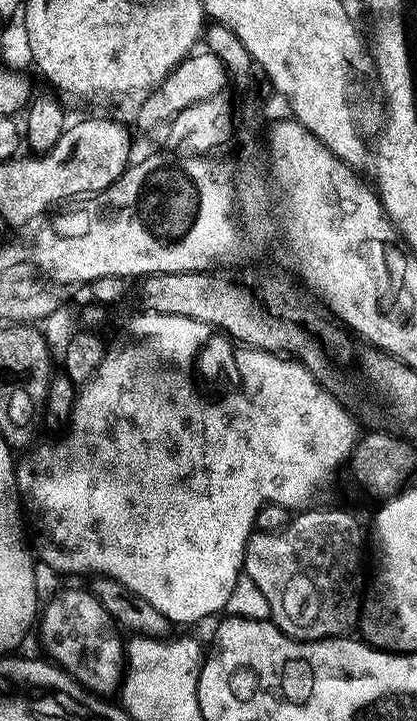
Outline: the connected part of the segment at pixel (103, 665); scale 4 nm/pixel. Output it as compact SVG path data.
M72 588L54 597L38 622L40 640L51 661L91 693L110 696L121 687L126 671L126 648L112 615L90 590Z

